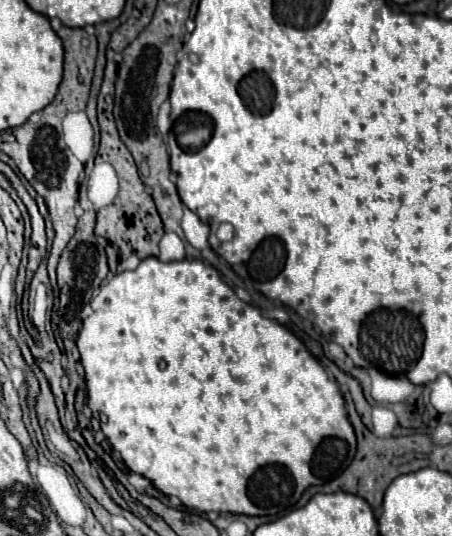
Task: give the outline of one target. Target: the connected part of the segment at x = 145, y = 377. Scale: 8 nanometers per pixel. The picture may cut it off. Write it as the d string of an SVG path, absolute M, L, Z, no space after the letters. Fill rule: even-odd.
M150 256L142 260L136 270L120 272L108 284L104 284L98 296L92 300L92 310L92 316L84 320L84 326L76 340L80 350L80 362L86 370L88 406L92 414L100 418L100 428L104 436L110 440L112 448L120 452L128 468L154 482L154 486L166 496L176 496L182 500L184 506L200 512L284 516L294 510L296 502L308 486L324 484L340 476L352 462L356 454L356 434L348 420L338 382L328 378L324 366L288 328L284 328L272 318L262 316L260 308L242 302L236 296L234 288L220 278L214 266L196 258L160 262L158 258ZM160 360L166 360L166 368L158 366Z

